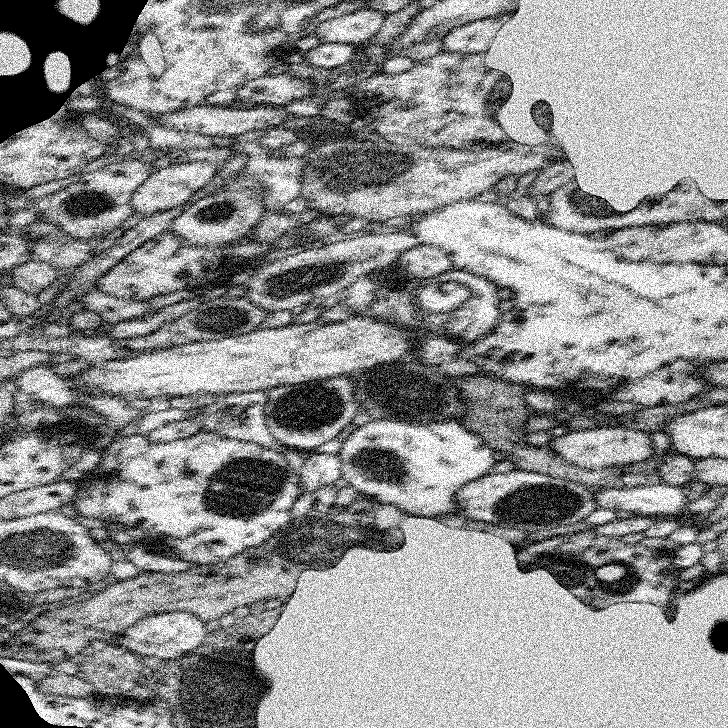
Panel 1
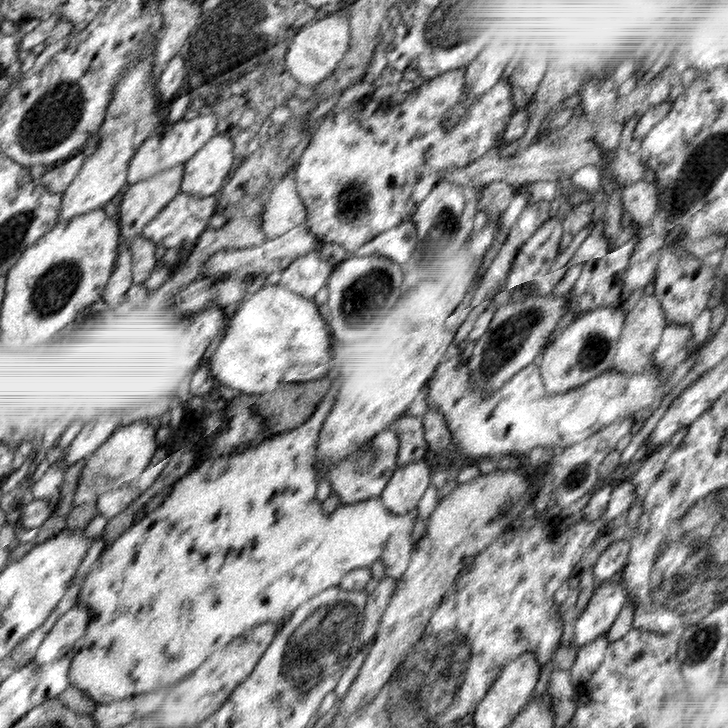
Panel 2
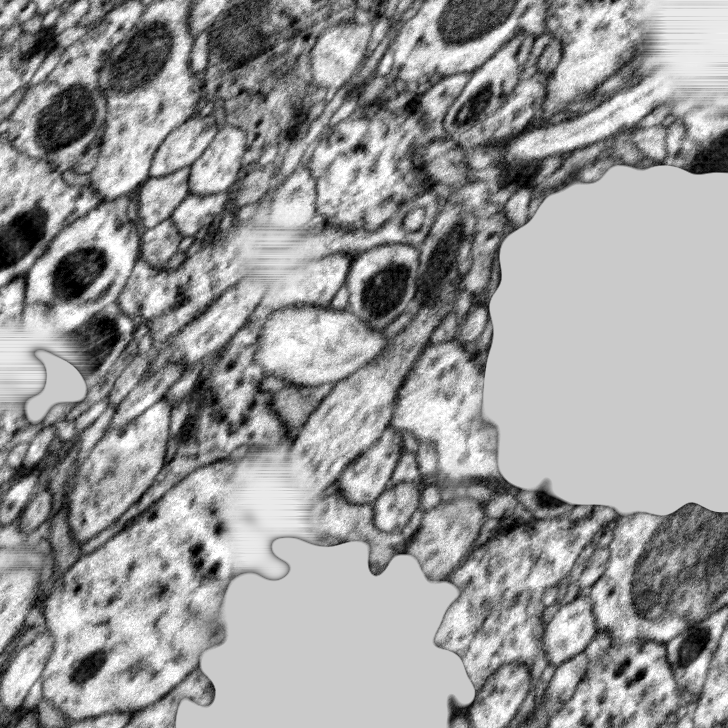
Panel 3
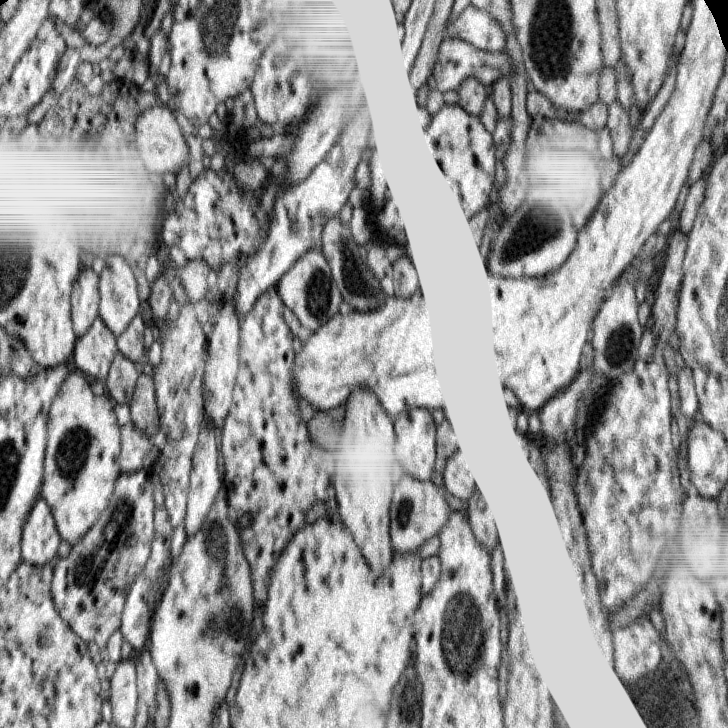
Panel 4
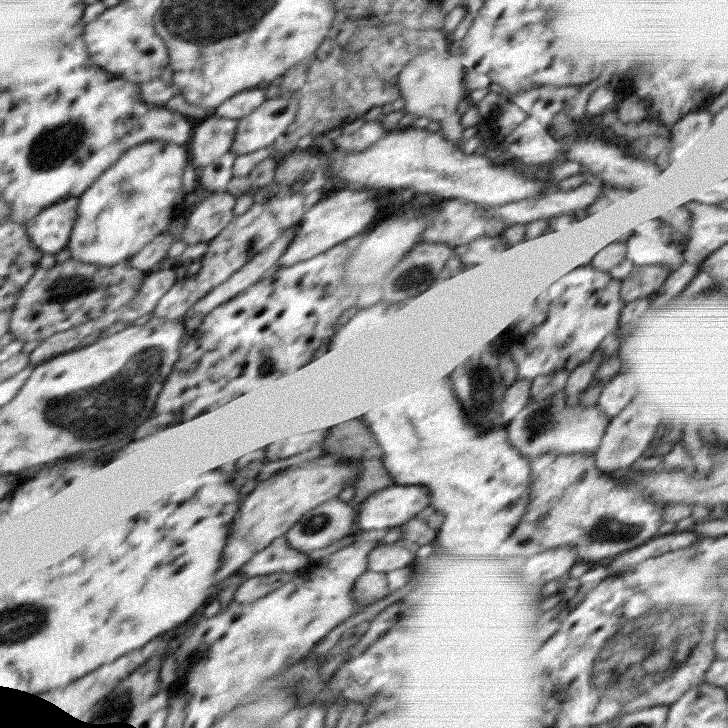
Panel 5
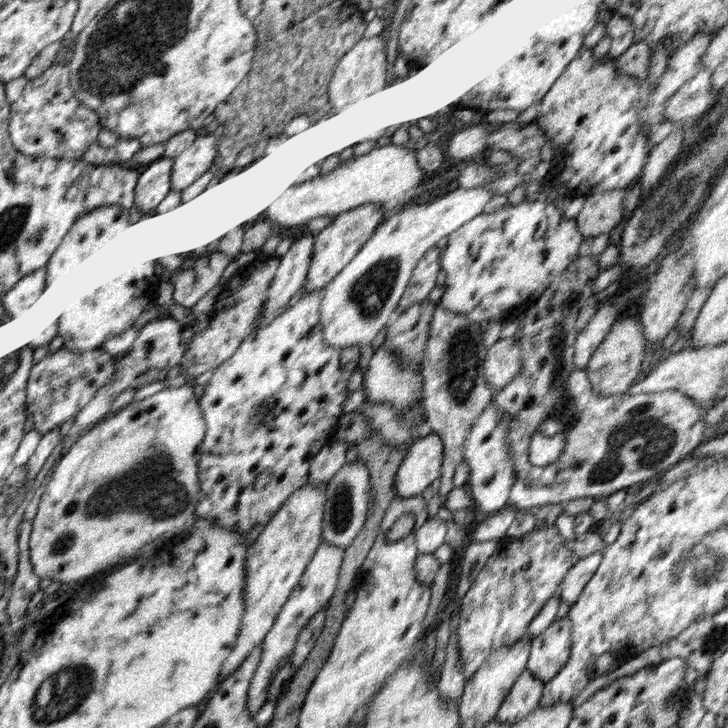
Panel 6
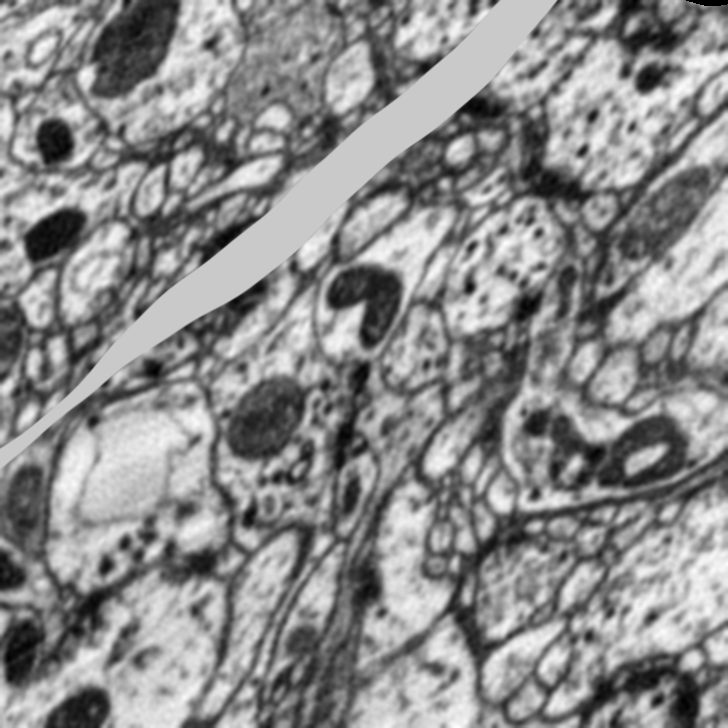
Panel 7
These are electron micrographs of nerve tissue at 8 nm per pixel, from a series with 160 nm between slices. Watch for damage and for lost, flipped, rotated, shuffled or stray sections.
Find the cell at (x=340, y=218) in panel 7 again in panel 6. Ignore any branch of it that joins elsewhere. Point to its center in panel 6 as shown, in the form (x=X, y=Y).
(x=291, y=276)

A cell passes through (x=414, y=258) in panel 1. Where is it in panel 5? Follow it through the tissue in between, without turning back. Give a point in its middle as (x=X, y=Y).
(x=390, y=556)

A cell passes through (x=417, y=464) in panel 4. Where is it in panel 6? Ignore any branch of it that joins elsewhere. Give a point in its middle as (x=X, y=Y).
(x=423, y=464)

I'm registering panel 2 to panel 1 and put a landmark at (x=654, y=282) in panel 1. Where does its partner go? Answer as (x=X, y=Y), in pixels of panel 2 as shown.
(x=223, y=615)

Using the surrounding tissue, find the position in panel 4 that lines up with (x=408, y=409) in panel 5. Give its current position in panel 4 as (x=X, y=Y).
(x=350, y=361)

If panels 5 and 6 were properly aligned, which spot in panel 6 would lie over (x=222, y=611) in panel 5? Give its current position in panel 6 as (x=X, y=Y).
(x=287, y=647)

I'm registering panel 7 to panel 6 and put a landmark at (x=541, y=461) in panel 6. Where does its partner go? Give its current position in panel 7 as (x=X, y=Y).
(x=549, y=467)

